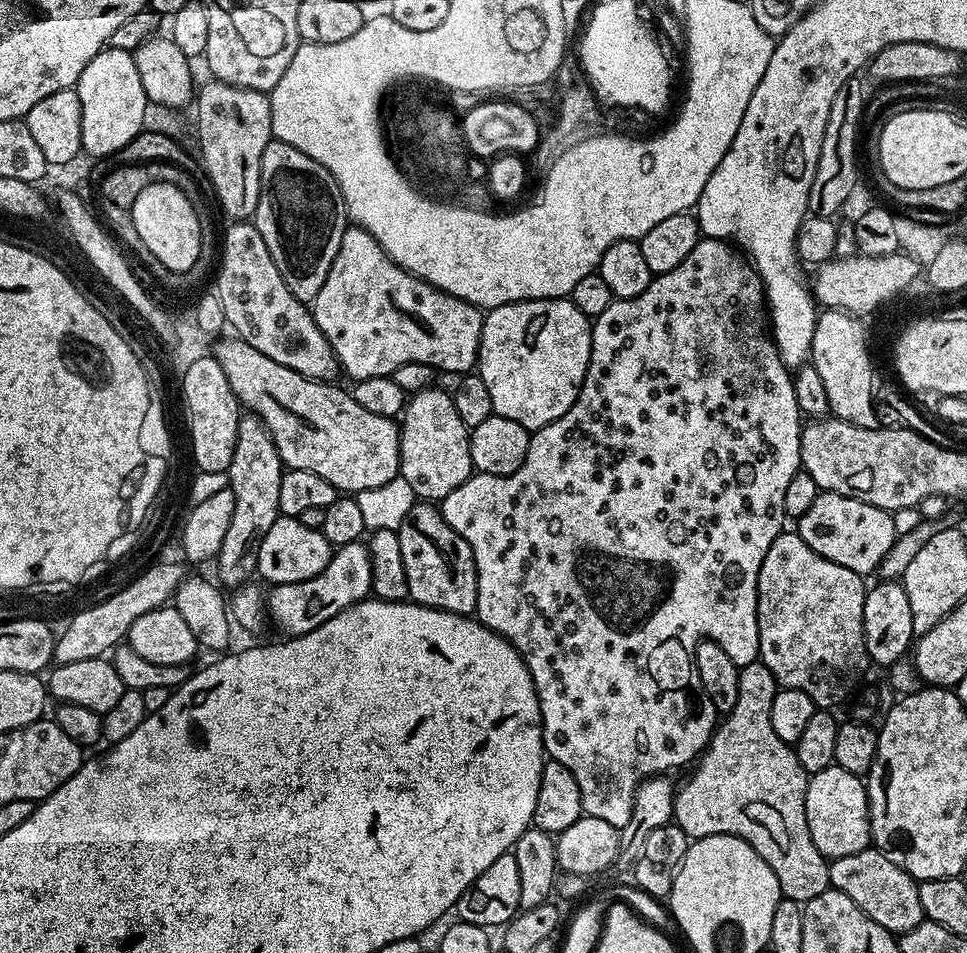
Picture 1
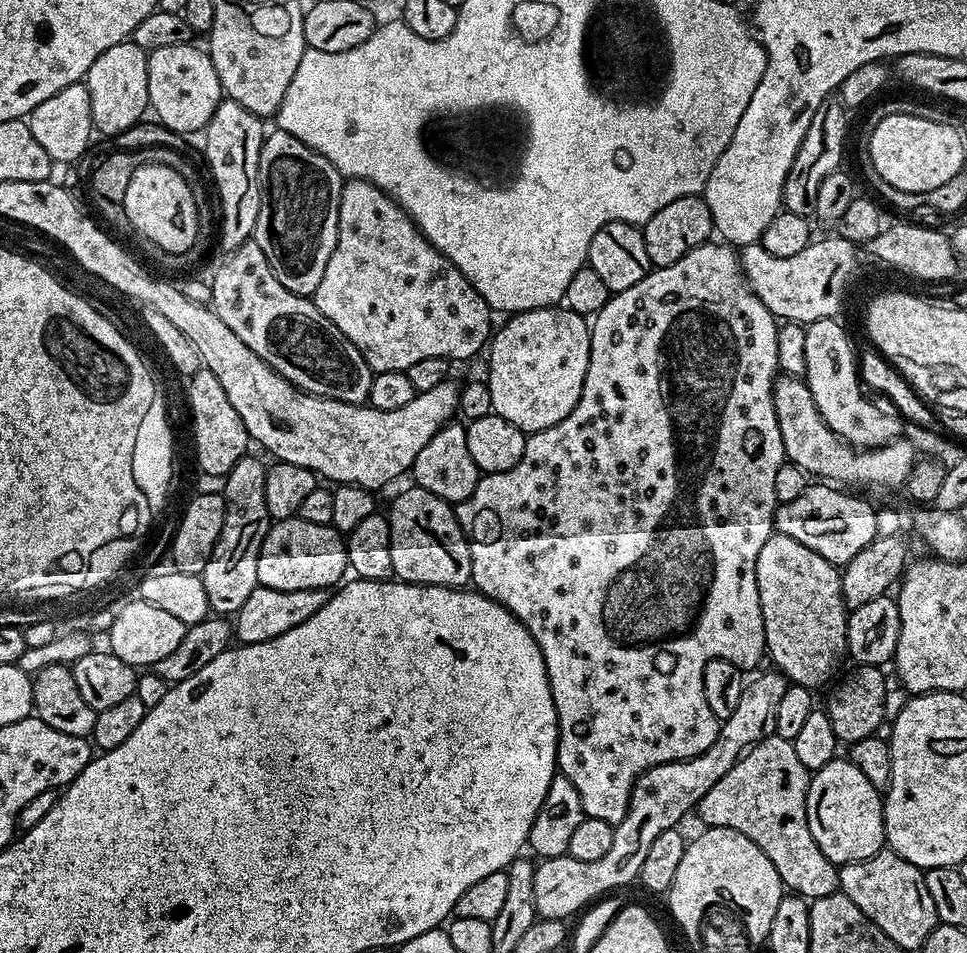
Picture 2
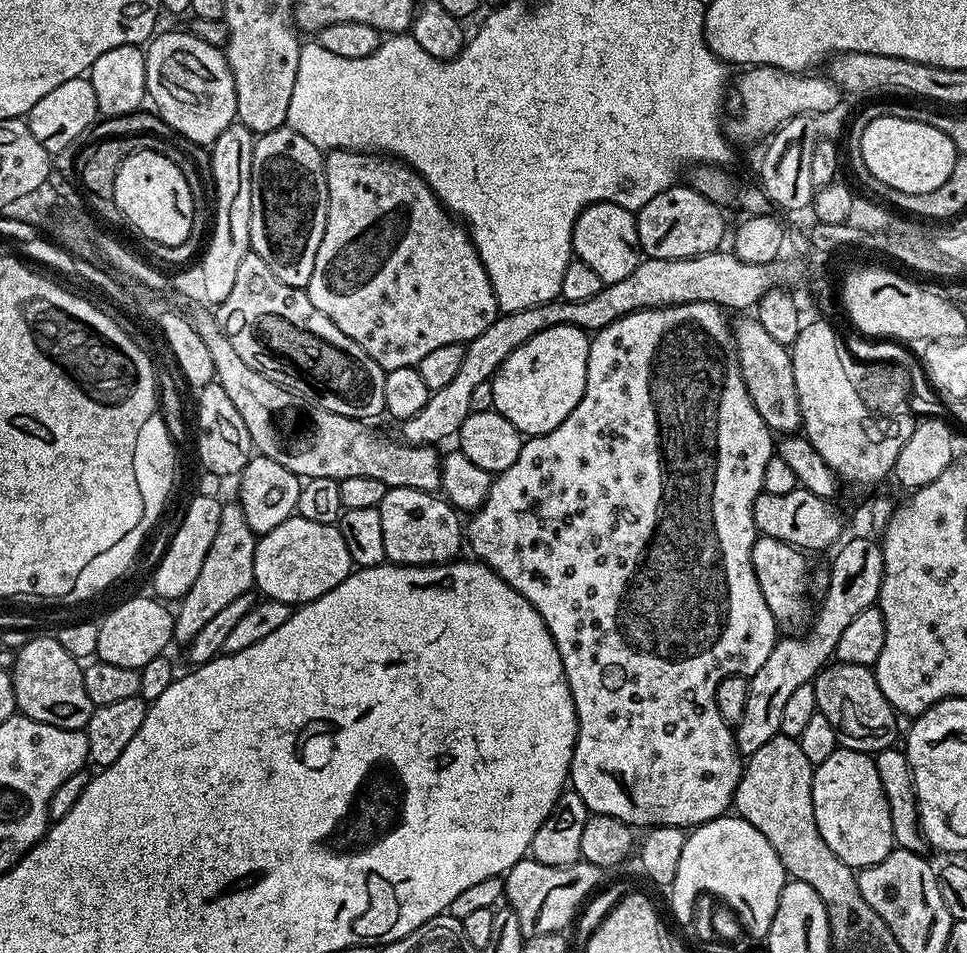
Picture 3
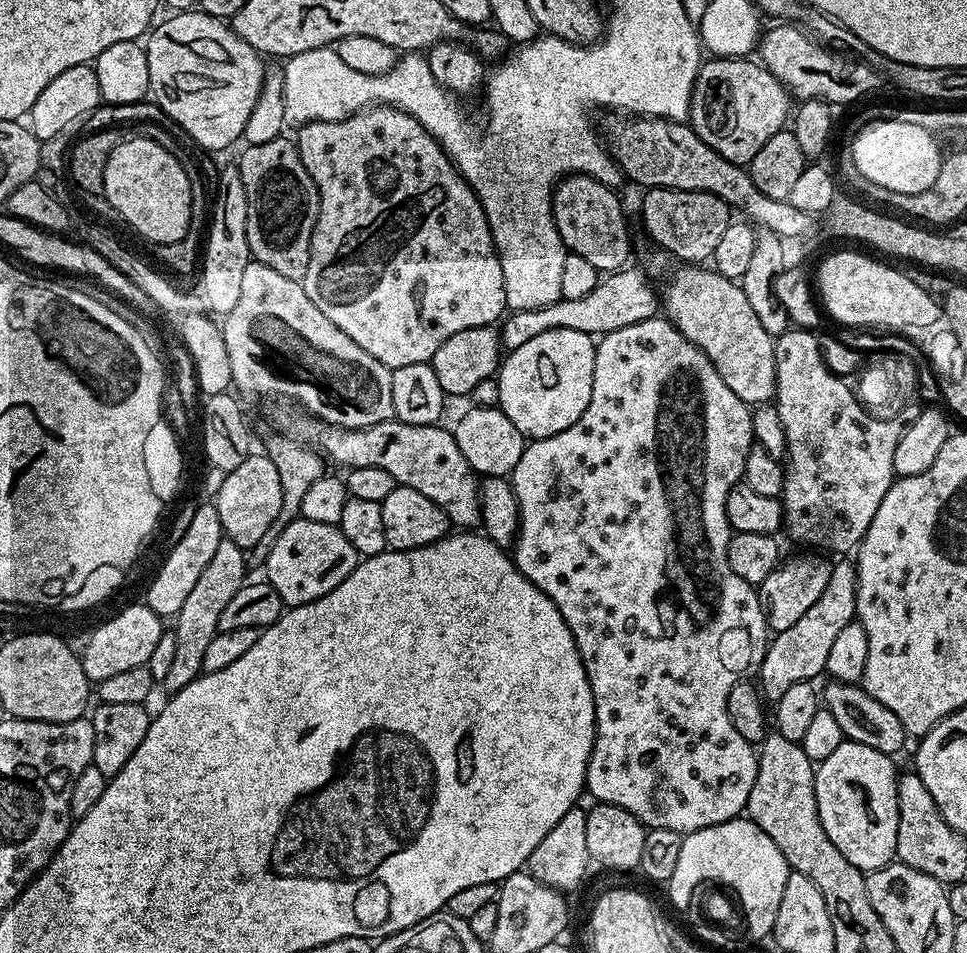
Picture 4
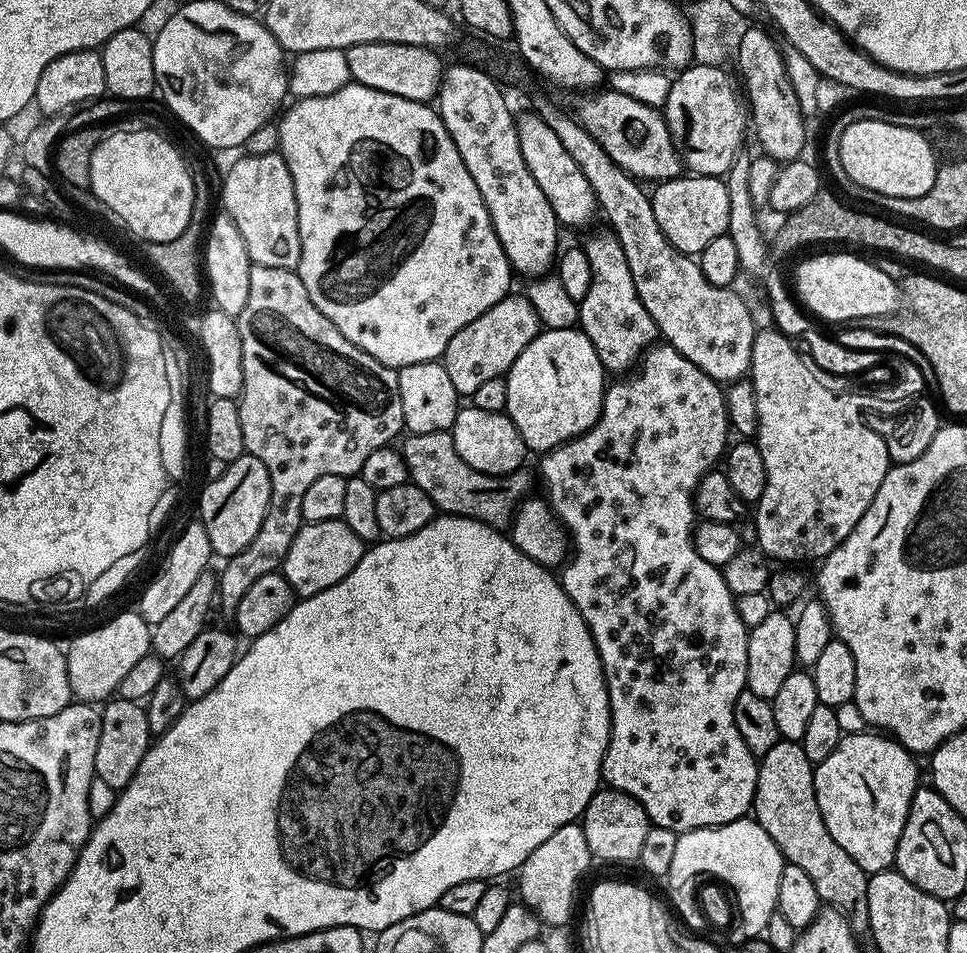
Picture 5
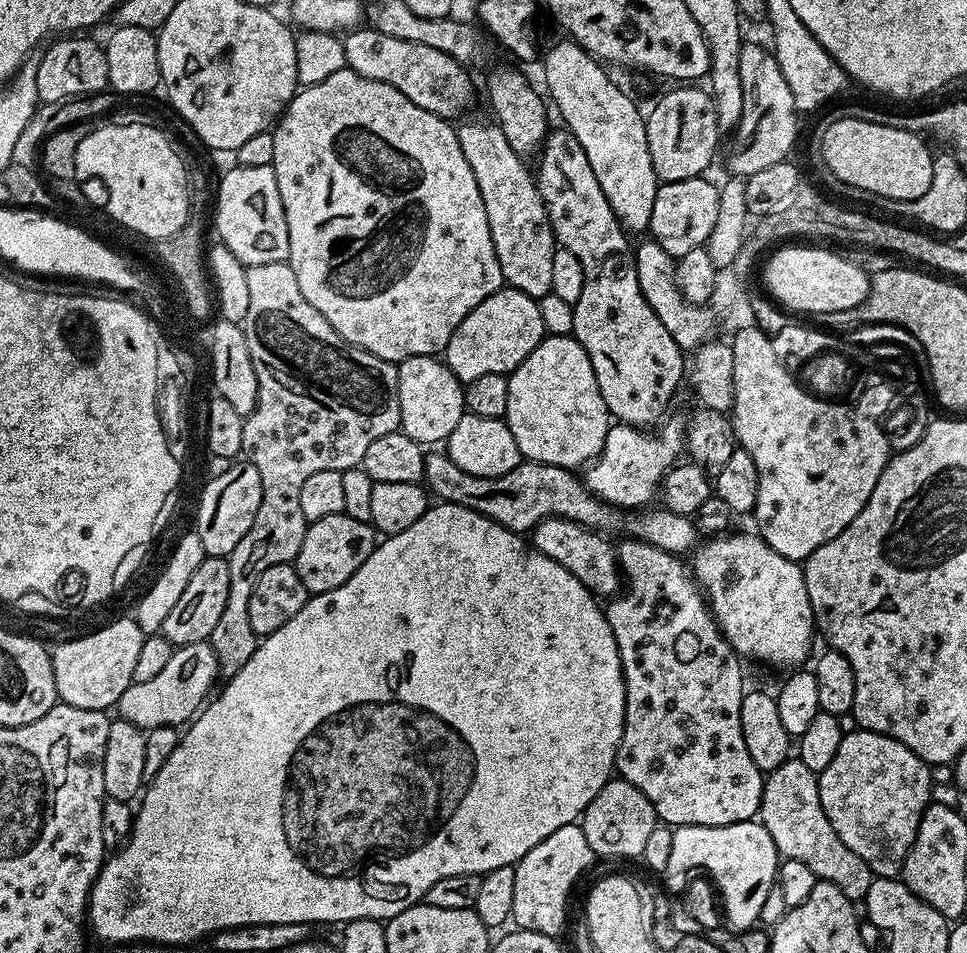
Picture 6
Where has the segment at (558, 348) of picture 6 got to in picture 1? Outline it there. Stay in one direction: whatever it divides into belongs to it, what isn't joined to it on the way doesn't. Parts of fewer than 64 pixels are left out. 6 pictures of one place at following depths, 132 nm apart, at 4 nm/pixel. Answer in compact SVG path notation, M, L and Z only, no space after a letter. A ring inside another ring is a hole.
M570 298L515 300L512 304L503 304L497 308L487 309L484 325L482 326L482 334L480 335L478 375L482 378L482 382L486 382L486 390L490 390L490 402L492 403L493 413L502 418L510 418L510 422L518 422L523 428L529 430L545 428L550 422L562 418L562 414L566 414L566 410L570 410L570 406L574 406L574 402L580 393L582 382L586 378L586 370L588 369L590 354L592 353L592 325L593 321L589 316L582 314L582 310L578 310L578 306L574 306L574 302Z

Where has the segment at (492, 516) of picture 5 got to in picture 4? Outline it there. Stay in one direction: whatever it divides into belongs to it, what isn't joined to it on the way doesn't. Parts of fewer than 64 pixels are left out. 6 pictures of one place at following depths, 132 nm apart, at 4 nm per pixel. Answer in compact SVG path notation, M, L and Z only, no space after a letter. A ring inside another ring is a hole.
M289 400L279 401L272 412L272 418L281 433L299 440L301 443L317 446L317 449L332 463L342 465L342 468L357 468L358 466L379 466L394 476L399 487L418 490L420 494L430 498L439 506L449 521L460 528L475 529L480 524L480 480L478 473L469 466L462 450L458 448L455 435L448 429L440 428L438 424L423 424L414 426L402 423L401 420L391 419L386 422L375 423L366 428L344 428L327 424L323 420L307 413L298 404Z

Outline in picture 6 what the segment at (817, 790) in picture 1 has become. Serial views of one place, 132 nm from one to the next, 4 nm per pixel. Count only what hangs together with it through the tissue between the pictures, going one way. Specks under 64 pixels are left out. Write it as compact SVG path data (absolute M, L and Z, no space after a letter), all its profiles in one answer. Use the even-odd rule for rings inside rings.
M845 731L838 754L834 754L834 762L819 773L822 810L826 810L830 826L834 826L834 834L838 834L838 838L842 838L842 842L846 842L846 846L866 862L873 877L896 878L901 875L906 854L918 834L922 814L933 799L932 776L928 773L931 771L929 765L902 746L902 742L880 732L855 731Z

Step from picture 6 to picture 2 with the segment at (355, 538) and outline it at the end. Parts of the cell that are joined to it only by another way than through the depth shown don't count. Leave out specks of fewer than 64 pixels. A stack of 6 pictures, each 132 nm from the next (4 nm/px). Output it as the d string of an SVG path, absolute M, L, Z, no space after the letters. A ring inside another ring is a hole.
M300 515L277 520L269 528L258 554L258 585L274 590L332 590L349 571L345 537L331 524L306 522Z

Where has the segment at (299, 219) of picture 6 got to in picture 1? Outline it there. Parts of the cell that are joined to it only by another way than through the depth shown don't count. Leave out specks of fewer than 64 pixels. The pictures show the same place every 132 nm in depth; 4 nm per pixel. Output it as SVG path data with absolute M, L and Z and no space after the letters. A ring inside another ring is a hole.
M350 226L342 234L338 254L334 254L334 262L330 266L330 274L326 274L326 282L322 282L322 290L318 290L316 297L310 301L310 311L318 330L322 330L322 334L330 342L343 375L348 375L349 381L352 382L366 378L378 378L379 376L391 376L394 370L398 370L398 366L406 366L406 362L422 362L429 364L434 370L440 371L441 368L444 372L456 372L455 374L471 373L478 364L480 335L482 334L485 313L474 307L470 302L466 302L462 298L454 298L450 294L438 290L433 284L428 284L426 281L417 278L413 273L407 272L400 264L395 264L384 252L383 246L367 230L359 226Z

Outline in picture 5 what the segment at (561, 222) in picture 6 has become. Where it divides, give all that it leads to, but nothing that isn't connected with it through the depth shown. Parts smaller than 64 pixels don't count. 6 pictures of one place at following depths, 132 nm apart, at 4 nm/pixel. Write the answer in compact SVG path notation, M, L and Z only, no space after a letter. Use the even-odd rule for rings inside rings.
M603 230L582 244L586 258L590 260L590 290L586 298L578 301L578 327L590 338L602 366L612 374L624 374L640 357L657 343L658 333L654 318L642 306L626 254L611 231Z

